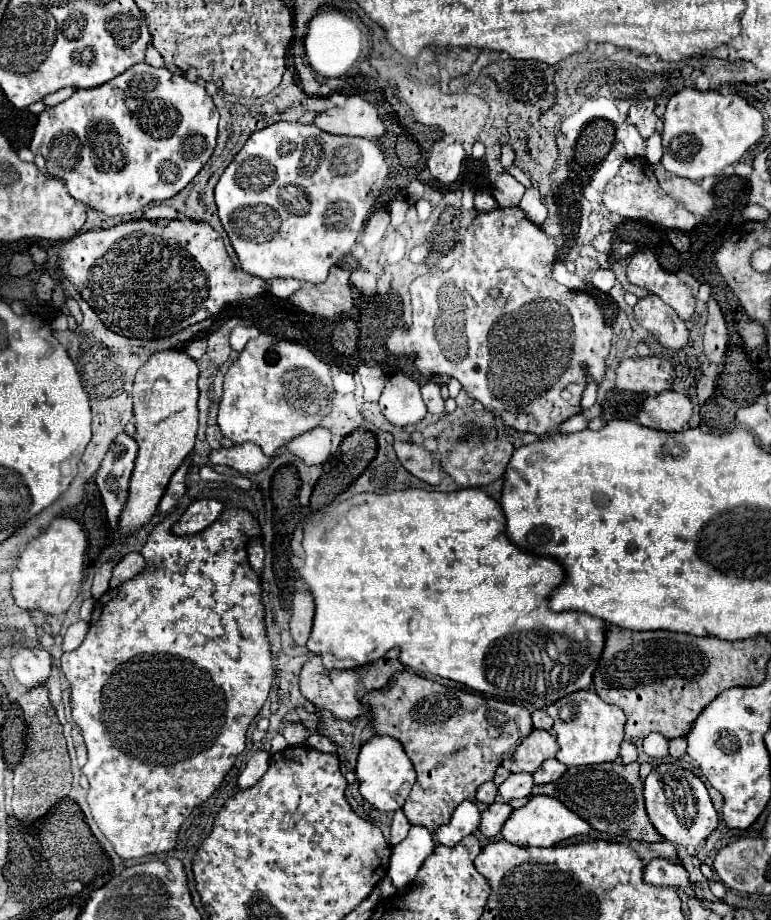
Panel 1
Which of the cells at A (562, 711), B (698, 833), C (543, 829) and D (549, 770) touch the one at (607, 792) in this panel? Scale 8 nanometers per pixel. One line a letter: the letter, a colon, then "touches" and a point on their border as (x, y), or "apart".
A: touches (592, 764)
B: touches (647, 813)
C: touches (565, 806)
D: touches (552, 781)

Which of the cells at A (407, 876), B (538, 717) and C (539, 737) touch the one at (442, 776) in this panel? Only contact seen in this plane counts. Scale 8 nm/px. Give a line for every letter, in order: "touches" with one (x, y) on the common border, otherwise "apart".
A: touches (424, 826)
B: touches (532, 721)
C: touches (518, 745)

